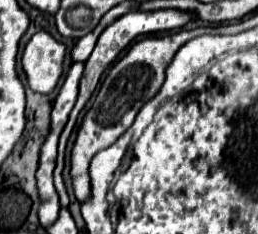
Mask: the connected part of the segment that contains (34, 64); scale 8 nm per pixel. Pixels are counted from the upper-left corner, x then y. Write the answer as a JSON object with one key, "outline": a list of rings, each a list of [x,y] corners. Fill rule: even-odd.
{"outline":[[[47,31],[35,33],[21,55],[29,89],[37,93],[51,93],[61,77],[63,59],[65,45],[55,41]]]}

